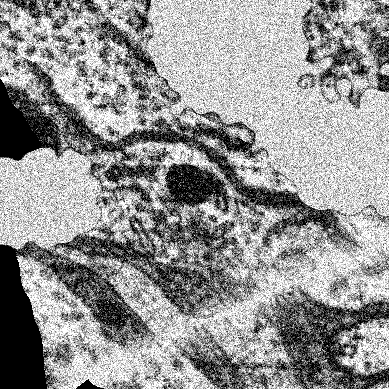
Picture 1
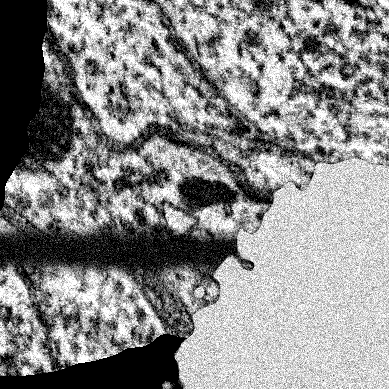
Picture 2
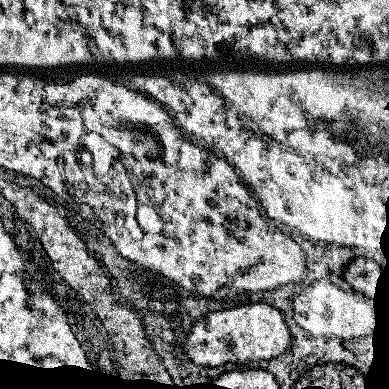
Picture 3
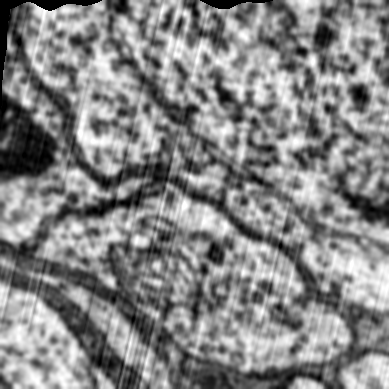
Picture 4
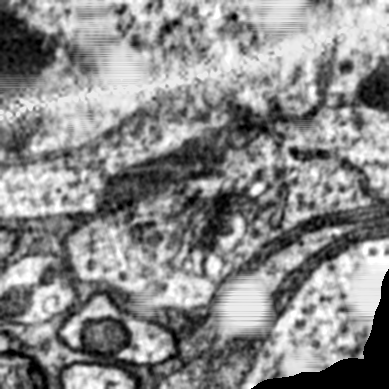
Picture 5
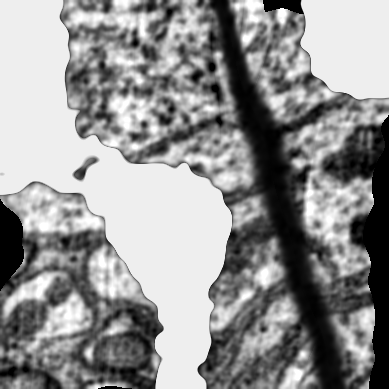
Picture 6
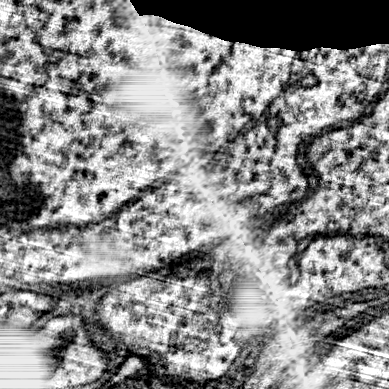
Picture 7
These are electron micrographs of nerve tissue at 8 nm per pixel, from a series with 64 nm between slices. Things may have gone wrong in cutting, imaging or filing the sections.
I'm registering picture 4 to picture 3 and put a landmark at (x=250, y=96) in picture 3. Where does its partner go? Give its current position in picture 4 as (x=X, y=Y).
(x=303, y=191)

